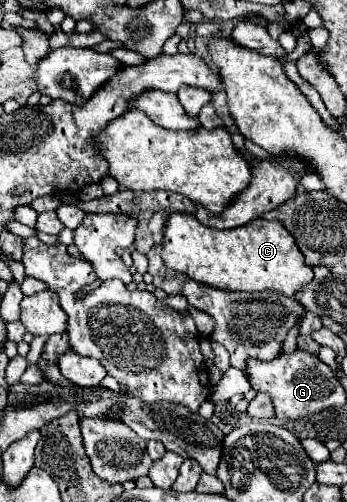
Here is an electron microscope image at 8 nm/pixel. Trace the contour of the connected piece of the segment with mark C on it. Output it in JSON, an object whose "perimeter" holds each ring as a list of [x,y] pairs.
{"perimeter":[[[172,212],[164,228],[162,260],[168,268],[186,274],[190,280],[230,292],[278,290],[294,296],[306,286],[314,272],[306,266],[294,236],[278,220],[252,220],[232,230],[216,230],[202,226],[194,214]]]}

